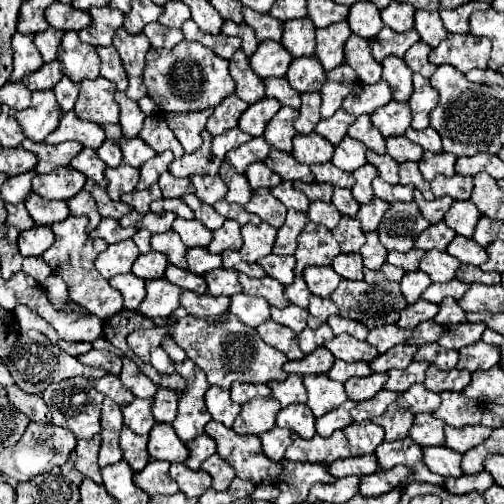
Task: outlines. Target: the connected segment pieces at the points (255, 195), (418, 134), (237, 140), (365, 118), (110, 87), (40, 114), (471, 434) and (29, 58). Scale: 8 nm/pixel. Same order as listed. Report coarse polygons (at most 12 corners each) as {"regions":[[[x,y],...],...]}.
{"regions":[[[268,188],[252,192],[244,206],[264,222],[278,228],[286,206]],[[434,128],[406,130],[406,138],[424,150],[440,154],[442,140]],[[232,128],[212,140],[212,152],[224,160],[252,136]],[[368,114],[348,128],[354,140],[370,150],[386,154],[384,136],[372,126]],[[80,82],[74,112],[96,124],[118,122],[116,86]],[[52,90],[32,92],[14,110],[28,140],[42,142],[58,128],[62,108]],[[446,426],[446,446],[468,452],[490,436],[488,426]],[[32,34],[12,38],[12,82],[38,70],[44,60]]]}

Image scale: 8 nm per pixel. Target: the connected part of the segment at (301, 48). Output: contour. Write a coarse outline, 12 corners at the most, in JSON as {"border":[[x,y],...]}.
{"border":[[310,18],[284,22],[284,48],[294,56],[314,54]]}

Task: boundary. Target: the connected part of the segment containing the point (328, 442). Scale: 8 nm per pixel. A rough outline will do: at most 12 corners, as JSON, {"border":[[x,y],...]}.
{"border":[[342,430],[304,440],[292,434],[286,460],[330,464],[348,458]]}

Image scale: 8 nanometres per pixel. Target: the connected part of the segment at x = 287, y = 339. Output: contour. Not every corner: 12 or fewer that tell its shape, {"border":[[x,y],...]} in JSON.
{"border":[[268,320],[256,328],[266,344],[300,360],[296,334]]}

